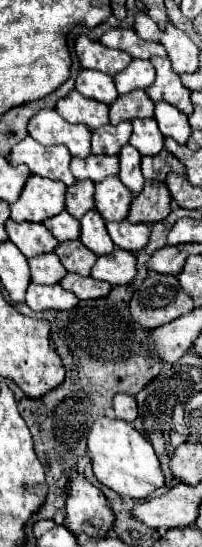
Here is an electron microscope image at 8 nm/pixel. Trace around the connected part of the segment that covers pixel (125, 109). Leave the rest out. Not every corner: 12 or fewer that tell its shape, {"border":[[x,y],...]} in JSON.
{"border":[[142,89],[110,105],[112,125],[154,117],[154,103]]}

